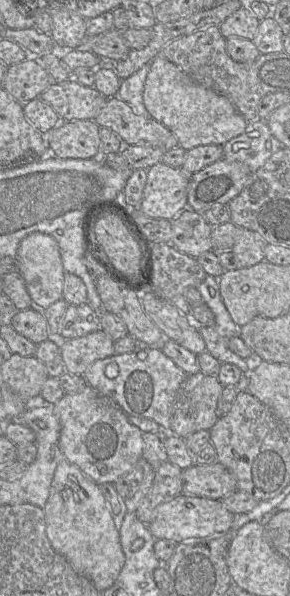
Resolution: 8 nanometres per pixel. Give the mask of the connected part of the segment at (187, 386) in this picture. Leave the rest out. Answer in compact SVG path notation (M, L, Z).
M202 371L187 375L172 405L169 434L185 438L200 430L210 430L219 419L216 407L223 388L217 376L207 375Z

